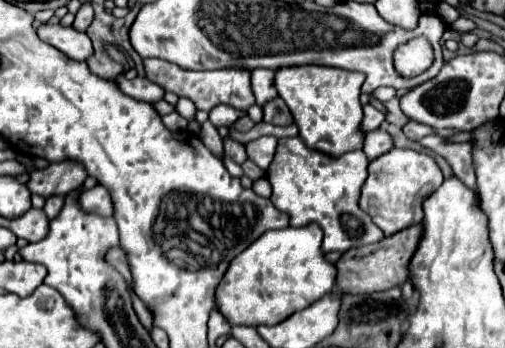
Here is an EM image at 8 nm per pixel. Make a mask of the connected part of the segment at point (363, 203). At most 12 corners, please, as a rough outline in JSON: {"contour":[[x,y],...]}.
{"contour":[[391,149],[369,163],[359,207],[385,235],[423,221],[443,173]]}

